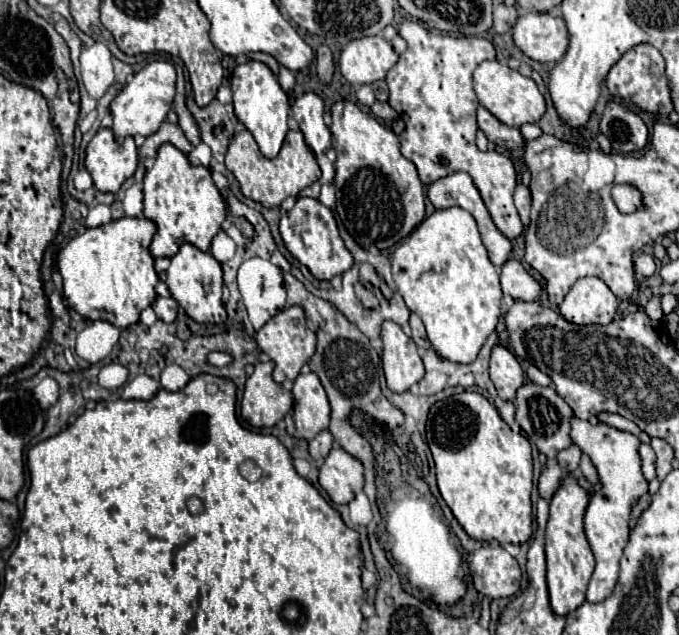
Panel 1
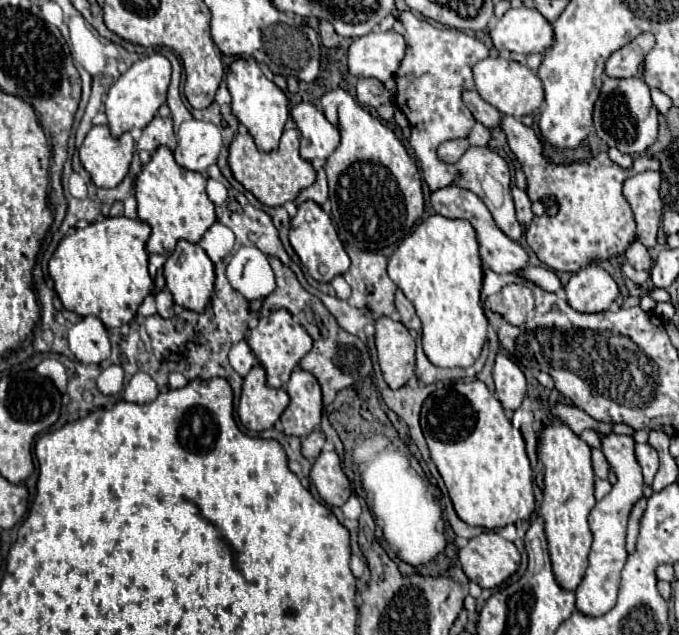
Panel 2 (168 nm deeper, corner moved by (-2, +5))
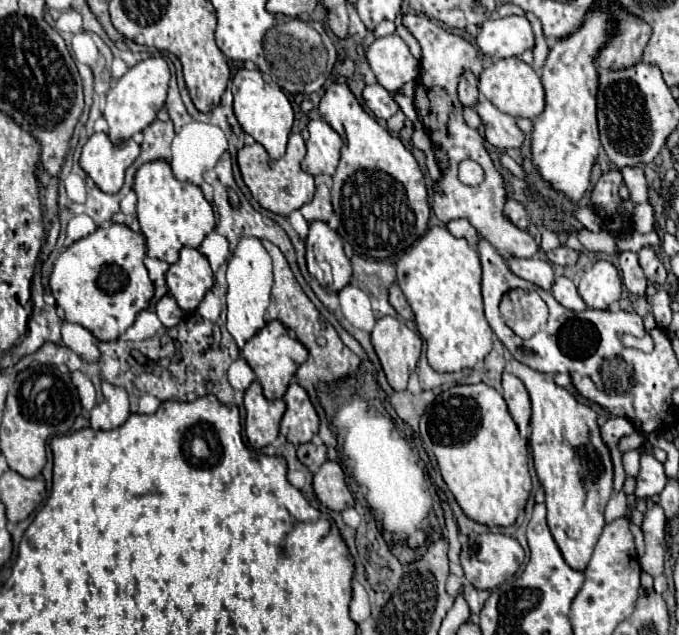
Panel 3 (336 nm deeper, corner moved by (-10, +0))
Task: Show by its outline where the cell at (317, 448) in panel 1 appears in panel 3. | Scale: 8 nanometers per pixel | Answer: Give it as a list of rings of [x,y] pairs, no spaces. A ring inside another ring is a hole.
[[[309,441],[297,447],[297,459],[309,467],[311,471],[315,471],[317,467],[321,467],[327,461],[327,447],[321,441]]]

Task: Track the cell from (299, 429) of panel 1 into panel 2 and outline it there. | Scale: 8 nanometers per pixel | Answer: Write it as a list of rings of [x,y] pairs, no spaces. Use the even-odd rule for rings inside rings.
[[[295,368],[285,386],[291,402],[281,414],[283,432],[289,436],[307,436],[321,424],[323,402],[317,378],[301,368]]]

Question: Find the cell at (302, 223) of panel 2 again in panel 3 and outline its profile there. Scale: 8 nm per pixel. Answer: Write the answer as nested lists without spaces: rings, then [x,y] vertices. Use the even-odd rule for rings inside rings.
[[[323,221],[309,223],[307,267],[325,290],[339,291],[351,281],[351,261],[343,251],[343,239]]]

